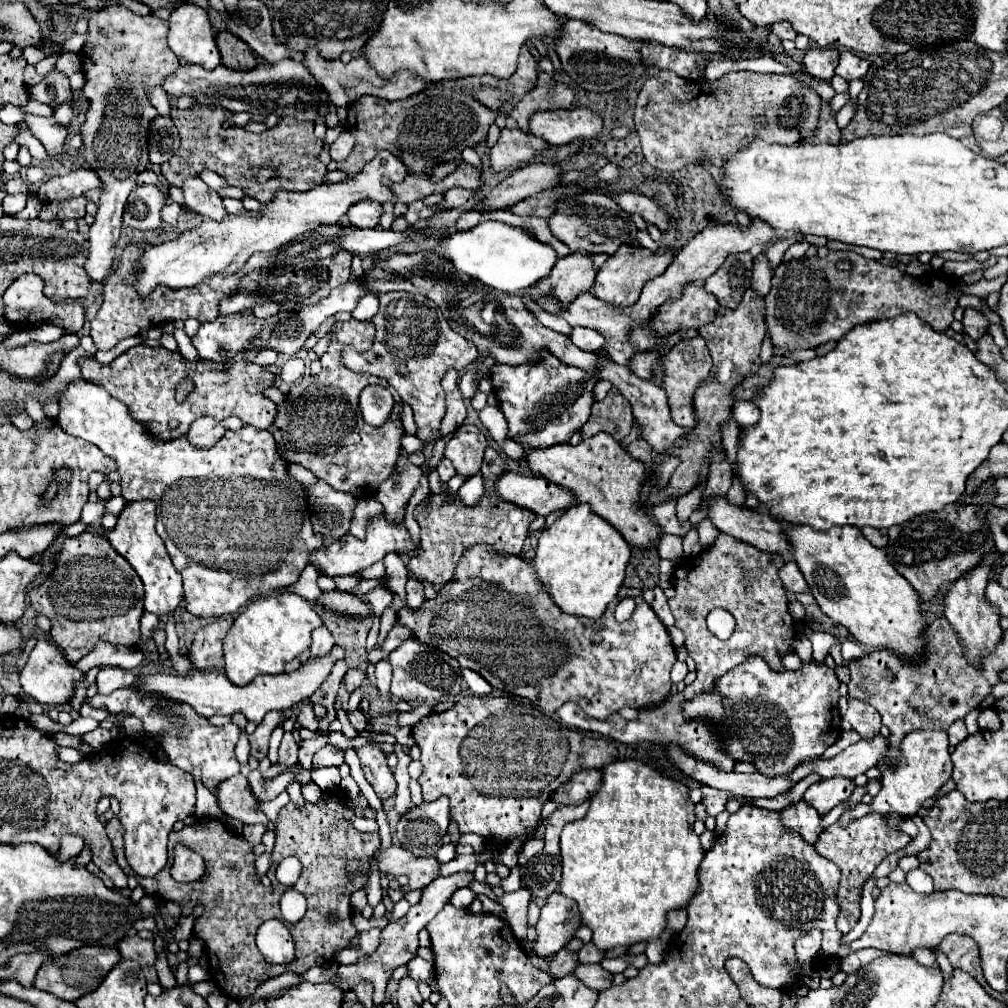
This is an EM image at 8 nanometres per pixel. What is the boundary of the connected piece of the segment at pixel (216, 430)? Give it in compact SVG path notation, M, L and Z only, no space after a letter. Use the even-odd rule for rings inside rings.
M202 416L198 420L194 420L194 424L188 430L188 440L194 446L200 448L208 448L210 444L214 444L214 440L218 440L222 434L226 432L226 428L222 426L220 420L212 418L212 416Z

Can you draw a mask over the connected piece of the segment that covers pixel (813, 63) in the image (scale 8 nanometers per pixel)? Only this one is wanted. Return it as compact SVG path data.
M814 48L814 50L806 50L806 56L802 60L804 68L808 74L820 78L820 80L832 80L834 76L834 70L836 70L836 64L838 64L838 56L840 52L838 50L820 50L820 48Z

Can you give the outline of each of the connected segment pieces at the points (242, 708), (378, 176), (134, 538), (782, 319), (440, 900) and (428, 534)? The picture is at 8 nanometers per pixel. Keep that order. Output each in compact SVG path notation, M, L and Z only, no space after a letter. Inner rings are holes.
M334 646L324 658L318 660L308 660L304 662L296 672L282 672L276 676L256 676L254 682L246 686L236 686L228 680L224 672L198 672L190 676L176 676L176 674L154 674L154 676L144 676L138 678L142 688L146 692L162 692L162 696L170 696L172 700L178 702L188 702L198 714L210 718L214 714L234 714L242 712L248 720L260 724L264 714L270 710L286 710L296 706L298 702L304 702L314 694L314 690L326 680L330 674L332 666L336 660L344 658L344 648Z
M380 152L372 162L364 166L360 176L344 178L336 184L320 184L310 192L278 192L274 202L266 204L260 212L250 212L246 216L228 216L224 222L206 220L198 228L182 232L176 240L148 248L142 254L134 270L134 290L140 298L146 298L156 286L166 286L170 290L188 288L200 284L210 276L230 276L244 268L246 260L254 252L272 252L282 244L294 240L306 230L316 228L318 224L340 222L350 204L358 200L376 200L376 202L396 202L394 194L388 190L386 180L402 182L406 176L406 166L390 152Z
M140 500L140 502L128 502L124 506L124 510L118 516L118 526L114 530L106 530L102 526L86 526L86 532L94 532L100 534L104 538L108 538L110 546L122 554L132 568L138 572L142 584L144 584L144 610L162 616L168 612L174 612L178 602L184 596L184 582L180 572L174 568L166 546L162 542L162 538L156 534L154 524L156 524L156 504L150 500Z
M830 252L826 258L802 256L782 262L772 276L766 302L766 324L772 346L782 352L816 348L828 340L840 340L848 330L872 320L894 318L906 312L918 314L934 330L944 332L952 324L952 312L962 292L938 276L912 278L894 266L882 266L854 252ZM848 260L852 270L836 270L836 262Z
M460 872L460 874L452 874L452 876L446 876L446 878L436 878L432 880L424 890L422 890L422 898L416 906L412 906L408 910L408 914L392 924L388 924L384 930L382 930L382 938L380 938L380 946L374 954L370 956L364 956L360 958L358 962L350 965L339 965L338 972L336 972L336 980L347 981L350 989L362 980L369 980L374 984L374 1004L380 1006L382 1000L384 1000L384 990L386 990L386 984L394 972L396 966L400 964L408 964L414 956L416 956L416 950L418 950L418 932L442 910L442 906L450 900L450 896L462 888L462 886L468 886L470 880L474 876L472 874L466 874L466 872Z
M492 446L486 448L484 464L482 464L482 476L486 480L486 500L482 504L476 504L472 508L464 506L460 500L454 504L446 504L446 498L442 494L434 494L426 498L420 506L416 506L414 516L422 530L422 546L420 554L412 556L408 562L408 570L414 578L430 584L430 586L444 586L450 580L454 580L456 566L466 552L466 548L472 548L476 544L488 544L494 548L494 552L508 552L508 554L520 554L524 540L528 536L528 526L536 518L534 512L528 508L514 506L512 502L502 500L496 494L496 480L508 472L508 464L500 456L498 450ZM426 502L430 504L426 508Z

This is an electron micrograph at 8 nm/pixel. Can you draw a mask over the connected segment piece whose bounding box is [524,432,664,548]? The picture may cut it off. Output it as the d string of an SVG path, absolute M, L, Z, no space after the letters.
M600 432L592 438L582 440L580 444L554 444L548 448L528 448L524 456L528 468L534 474L540 474L556 484L572 488L576 504L590 502L592 510L608 520L630 546L650 548L658 546L660 536L664 534L656 520L646 512L648 508L640 504L640 490L650 472L644 462L632 458L622 446L606 432Z

